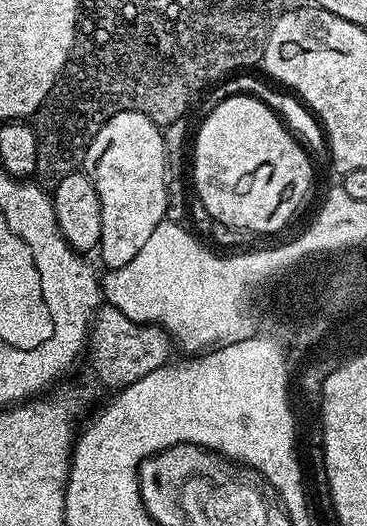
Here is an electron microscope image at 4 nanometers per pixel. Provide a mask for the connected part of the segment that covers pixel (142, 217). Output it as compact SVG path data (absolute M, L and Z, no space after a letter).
M142 111L116 113L96 133L86 149L84 174L92 181L96 197L100 197L100 241L97 254L102 254L103 268L121 269L140 253L140 249L152 237L156 225L165 220L166 205L166 155L163 132Z

